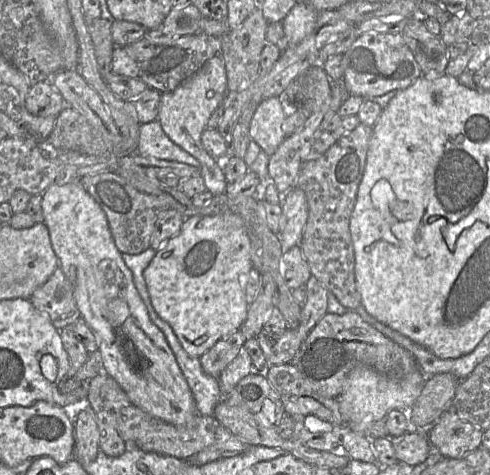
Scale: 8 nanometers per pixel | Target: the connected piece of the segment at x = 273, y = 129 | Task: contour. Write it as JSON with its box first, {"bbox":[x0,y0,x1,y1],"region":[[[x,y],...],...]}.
{"bbox":[249,97,286,156],"region":[[[273,97],[261,102],[251,119],[249,135],[268,156],[273,155],[286,138],[282,129],[285,118],[281,100]]]}

